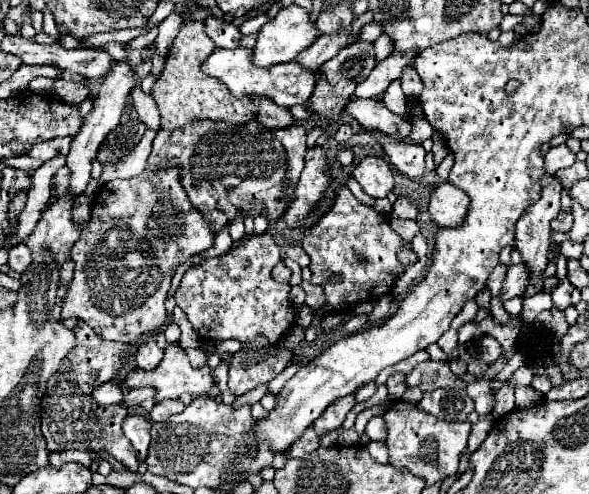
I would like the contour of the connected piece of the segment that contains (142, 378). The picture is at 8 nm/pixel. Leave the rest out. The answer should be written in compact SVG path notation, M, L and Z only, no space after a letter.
M169 343L165 347L165 357L163 361L151 369L151 371L145 371L145 369L131 369L127 373L127 377L123 379L121 383L125 389L135 389L135 387L153 387L155 389L155 403L163 401L163 399L177 399L181 397L183 393L191 393L193 397L199 397L199 395L205 395L211 385L213 385L213 375L211 375L211 369L205 365L201 369L193 369L189 359L187 359L187 353L183 347L179 347L177 343Z

